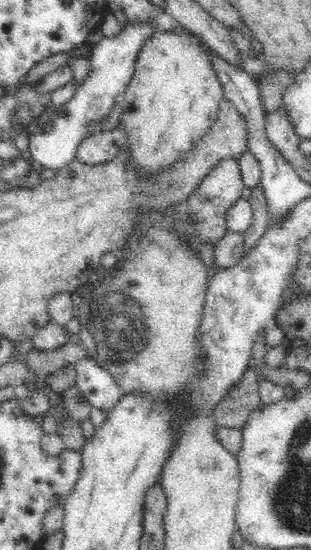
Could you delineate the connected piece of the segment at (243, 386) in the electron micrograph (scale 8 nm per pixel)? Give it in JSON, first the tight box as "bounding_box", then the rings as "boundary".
{"bounding_box":[214,368,262,428],"boundary":[[[247,368],[214,408],[216,423],[227,428],[242,428],[249,416],[262,406],[258,388],[257,372]]]}

